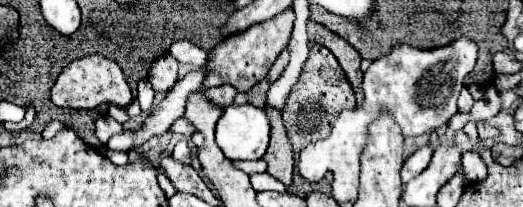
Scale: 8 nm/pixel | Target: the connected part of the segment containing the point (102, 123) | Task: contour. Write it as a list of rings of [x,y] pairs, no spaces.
[[[101,116],[101,118],[97,120],[95,136],[97,136],[103,144],[107,144],[107,140],[109,140],[113,134],[119,134],[119,132],[123,132],[123,126],[117,124],[115,120],[111,120],[109,116]]]

